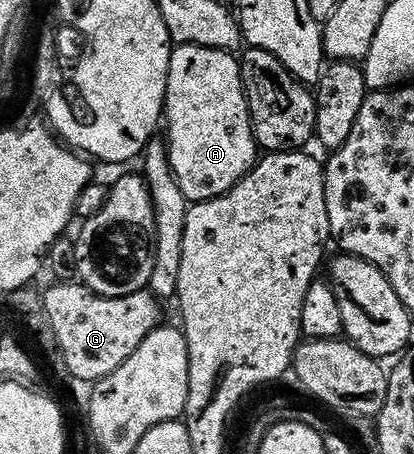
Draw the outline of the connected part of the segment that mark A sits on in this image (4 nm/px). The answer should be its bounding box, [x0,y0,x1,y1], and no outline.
[163,43,258,203]

